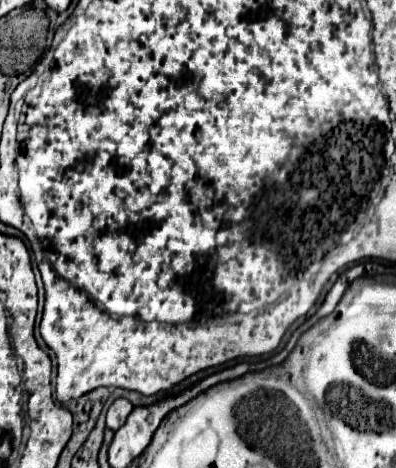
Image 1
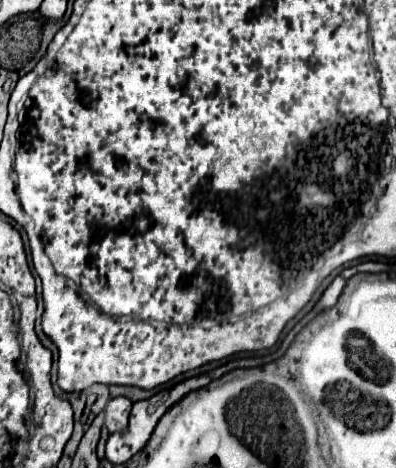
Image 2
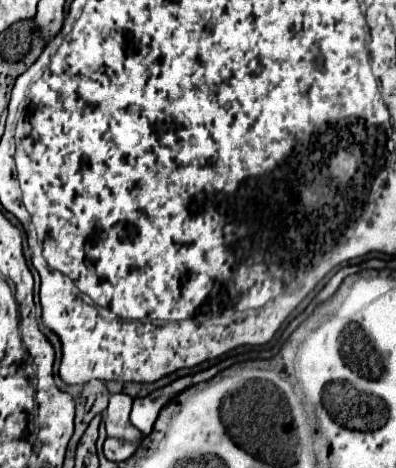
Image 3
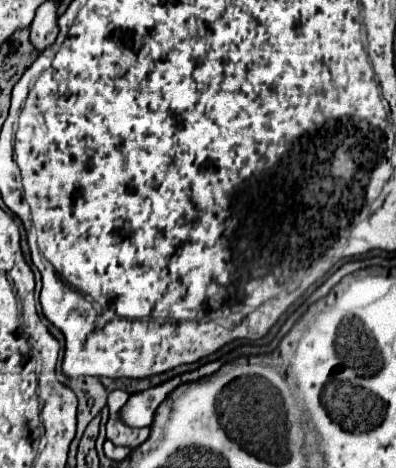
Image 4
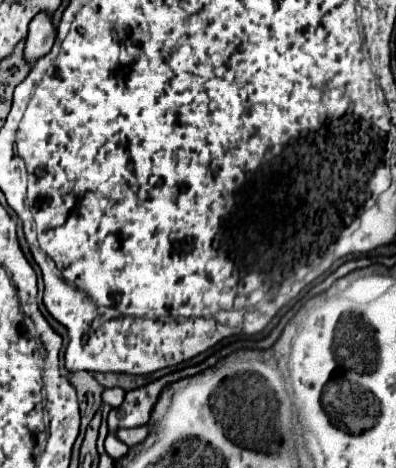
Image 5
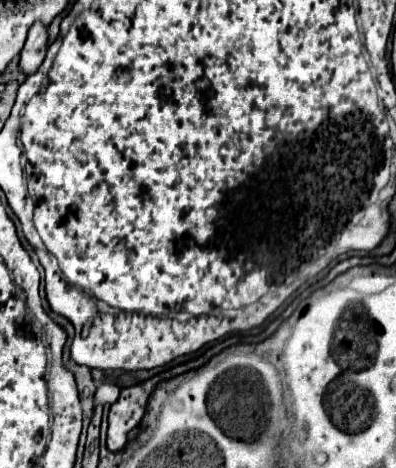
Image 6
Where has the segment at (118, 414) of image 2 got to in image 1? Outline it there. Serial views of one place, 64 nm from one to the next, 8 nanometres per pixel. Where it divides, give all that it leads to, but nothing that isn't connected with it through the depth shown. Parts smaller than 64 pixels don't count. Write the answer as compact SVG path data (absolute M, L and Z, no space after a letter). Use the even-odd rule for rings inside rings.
M126 398L114 400L114 404L108 408L108 414L106 414L106 426L116 432L118 428L122 428L126 424L126 418L132 410L134 410L134 406Z

